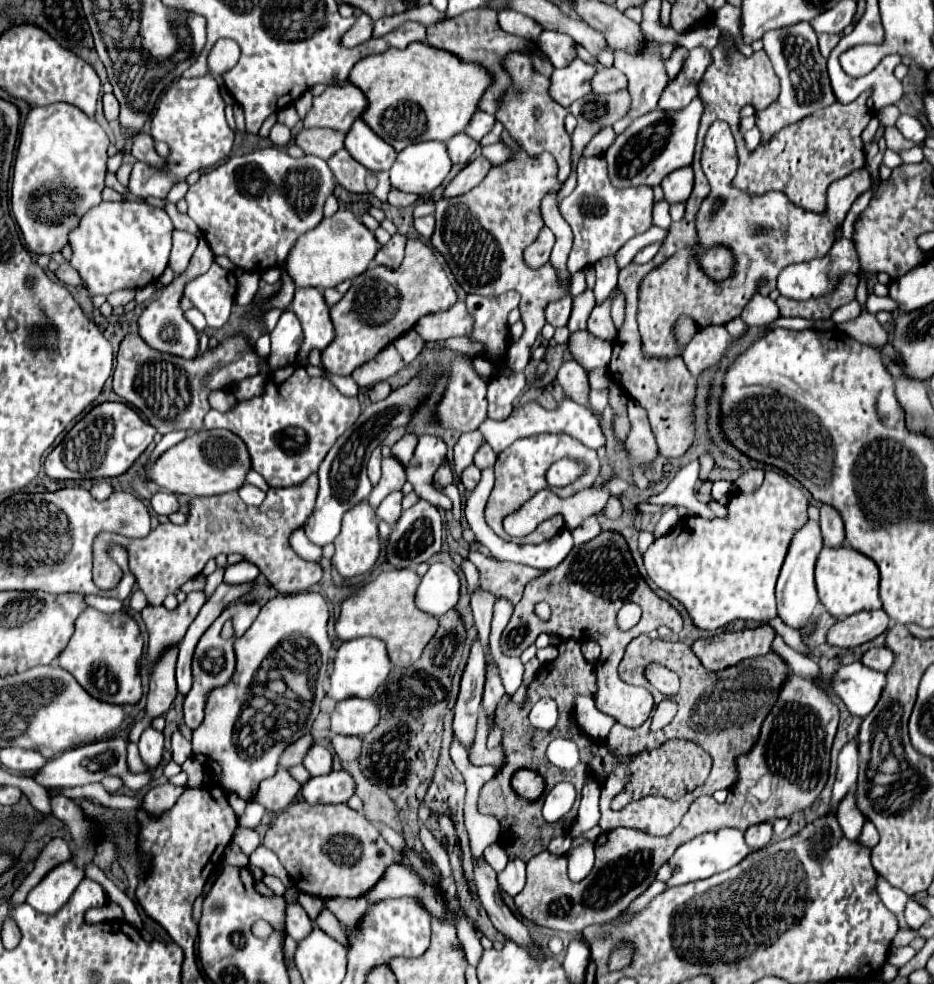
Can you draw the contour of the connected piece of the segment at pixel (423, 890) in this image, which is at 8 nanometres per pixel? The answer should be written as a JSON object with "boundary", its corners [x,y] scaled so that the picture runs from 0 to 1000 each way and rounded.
{"boundary":[[[420,877],[413,883],[409,895],[400,901],[400,908],[405,910],[405,914],[450,912],[463,928],[473,928],[471,918],[465,914],[465,905],[452,895],[452,891],[445,885],[428,877]]]}

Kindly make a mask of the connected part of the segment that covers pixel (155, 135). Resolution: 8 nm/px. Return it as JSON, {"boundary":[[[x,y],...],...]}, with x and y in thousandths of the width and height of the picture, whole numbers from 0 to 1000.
{"boundary":[[[193,78],[186,82],[171,99],[167,113],[161,121],[161,137],[167,143],[176,143],[182,149],[182,158],[178,160],[176,168],[169,172],[161,166],[143,166],[139,178],[139,196],[148,202],[156,200],[171,200],[176,202],[186,186],[199,182],[206,174],[223,172],[244,160],[251,133],[244,129],[240,119],[240,101],[236,97],[236,88],[229,78],[212,78],[199,80]]]}

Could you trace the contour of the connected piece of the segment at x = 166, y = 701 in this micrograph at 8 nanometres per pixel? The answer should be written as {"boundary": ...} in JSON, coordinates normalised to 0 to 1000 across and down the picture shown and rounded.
{"boundary":[[[180,658],[171,664],[167,674],[163,676],[161,682],[161,702],[158,702],[158,716],[156,716],[156,731],[146,735],[139,741],[137,753],[148,755],[150,745],[161,737],[161,733],[173,725],[178,725],[188,710],[188,692],[186,692],[186,678],[188,678],[188,668],[191,668],[191,658]]]}

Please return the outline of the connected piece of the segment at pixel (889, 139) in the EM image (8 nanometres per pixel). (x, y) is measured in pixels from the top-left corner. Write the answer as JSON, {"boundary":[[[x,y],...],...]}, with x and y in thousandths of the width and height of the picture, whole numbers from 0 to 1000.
{"boundary":[[[949,129],[949,145],[951,145],[951,151],[955,151],[957,155],[964,155],[968,151],[976,151],[981,149],[979,143],[972,143],[966,139],[966,135],[959,131],[959,129]]]}

